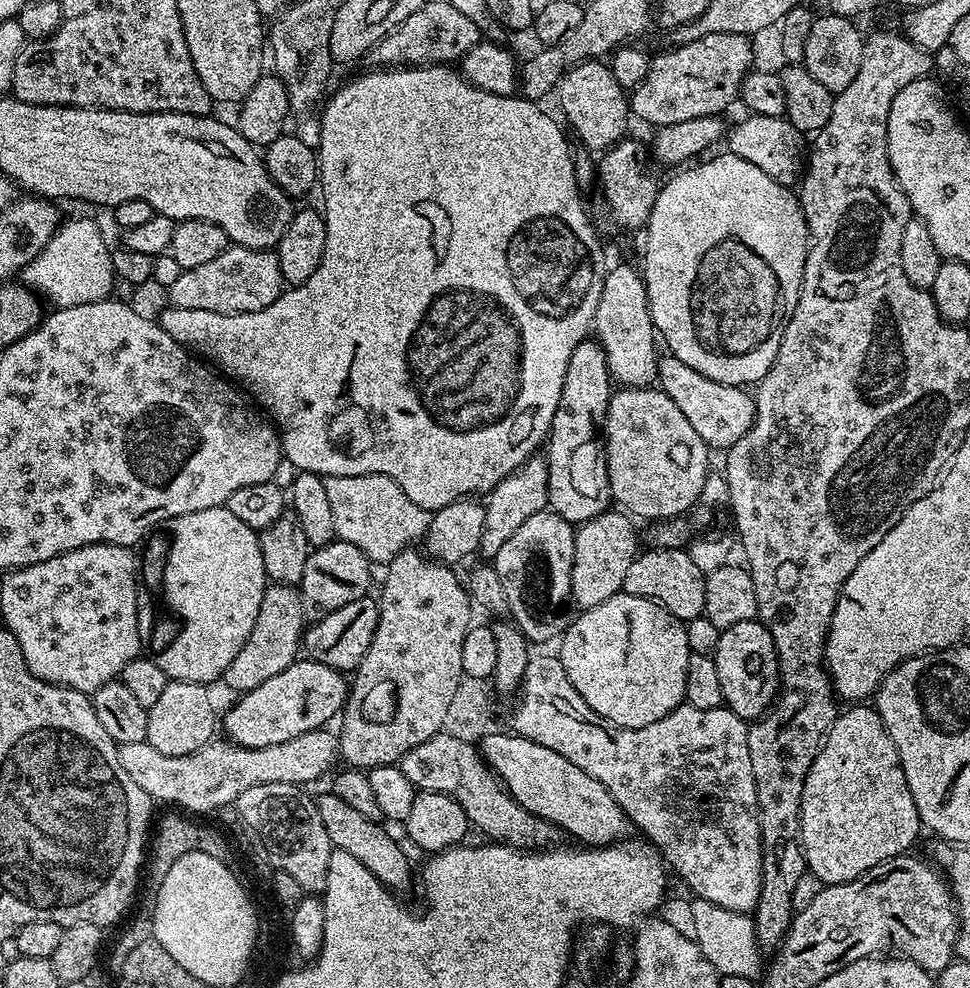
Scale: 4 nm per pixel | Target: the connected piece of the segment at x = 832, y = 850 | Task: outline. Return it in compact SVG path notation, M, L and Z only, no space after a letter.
M864 702L845 708L848 709L845 712L843 709L837 715L836 721L830 726L830 730L827 736L825 736L823 744L820 745L820 752L816 755L814 762L810 766L810 774L806 774L804 785L802 786L799 841L804 848L804 863L807 871L815 876L821 885L850 882L854 878L866 874L866 870L870 870L890 858L905 855L911 849L908 847L919 838L920 832L922 833L918 806L914 806L914 798L910 794L910 786L906 786L906 774L902 770L902 762L898 758L898 750L894 746L890 734L886 734L886 726L882 722L882 718L876 712L875 707L869 706Z

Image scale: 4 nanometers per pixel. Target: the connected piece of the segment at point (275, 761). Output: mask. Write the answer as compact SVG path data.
M317 730L298 734L298 738L290 738L290 742L278 742L278 746L262 746L261 748L243 748L240 744L231 742L213 742L194 750L189 756L167 756L158 754L154 746L150 746L147 740L142 742L126 742L117 747L118 762L122 762L122 770L130 774L130 779L146 794L153 802L160 800L164 804L177 804L177 809L192 812L212 812L215 808L224 808L235 805L236 799L250 786L262 786L263 784L295 784L308 786L311 780L316 780L332 763L338 760L338 736L335 731Z

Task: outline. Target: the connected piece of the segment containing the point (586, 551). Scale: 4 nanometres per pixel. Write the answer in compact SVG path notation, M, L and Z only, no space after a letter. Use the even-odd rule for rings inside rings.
M609 510L598 514L598 518L590 518L575 529L570 600L573 605L577 604L577 609L593 608L622 591L626 582L626 570L630 570L630 562L634 562L638 555L631 522L633 523L623 511Z

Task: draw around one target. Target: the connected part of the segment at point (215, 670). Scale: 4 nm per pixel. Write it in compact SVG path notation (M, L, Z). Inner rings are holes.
M226 506L211 508L210 510L198 510L194 514L177 516L171 521L172 545L168 548L168 557L164 560L164 573L161 576L152 576L148 580L148 589L137 591L136 609L138 610L138 626L140 627L140 643L146 649L147 655L168 675L169 680L185 680L195 684L211 685L211 680L219 681L224 675L226 666L234 662L234 654L242 650L246 638L250 638L250 630L254 630L254 622L258 618L258 606L262 606L264 590L269 583L268 575L262 566L262 550L257 529L246 526L246 522L234 518Z

